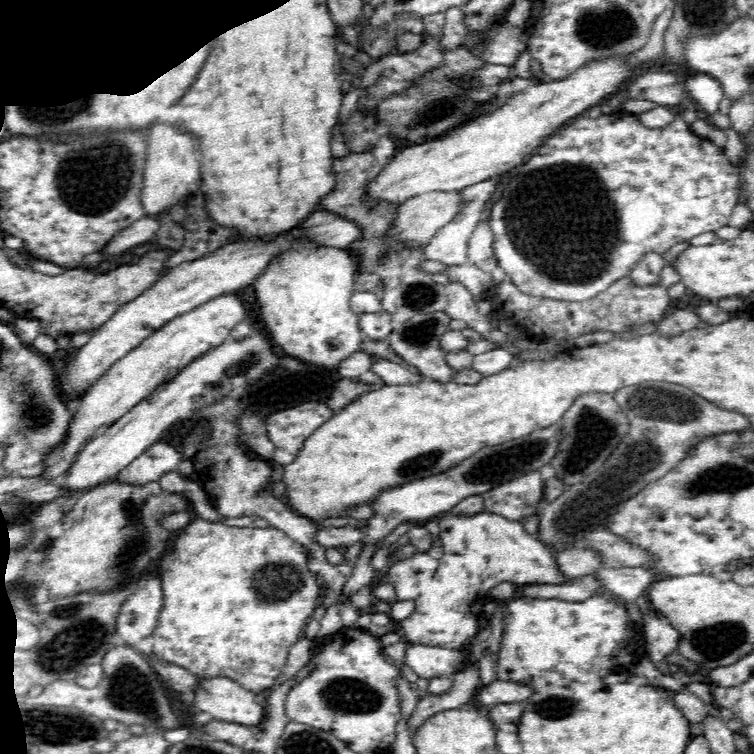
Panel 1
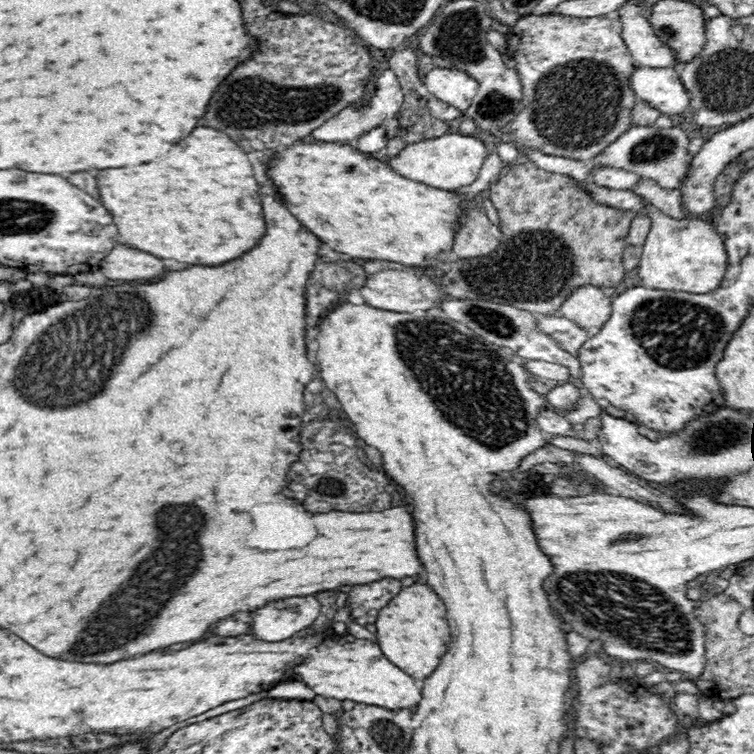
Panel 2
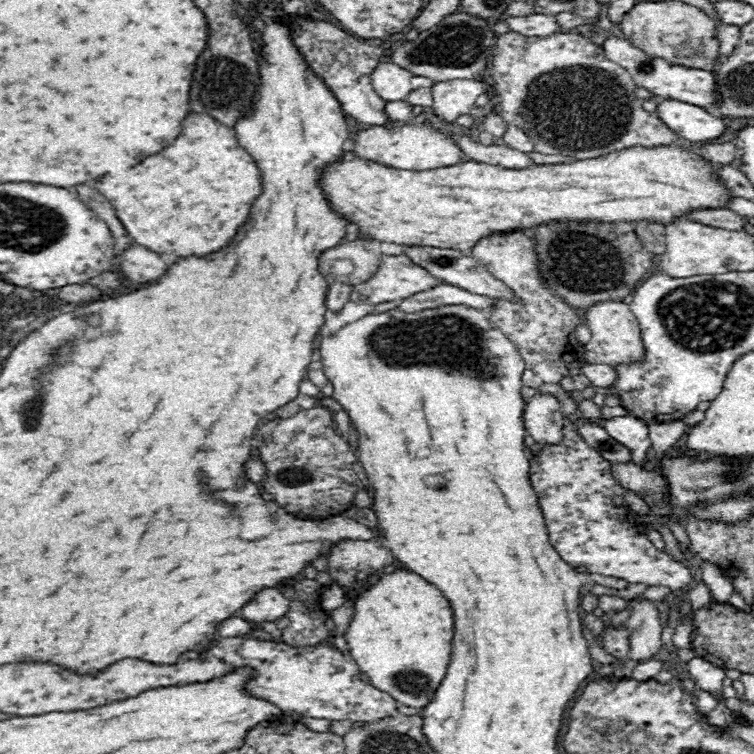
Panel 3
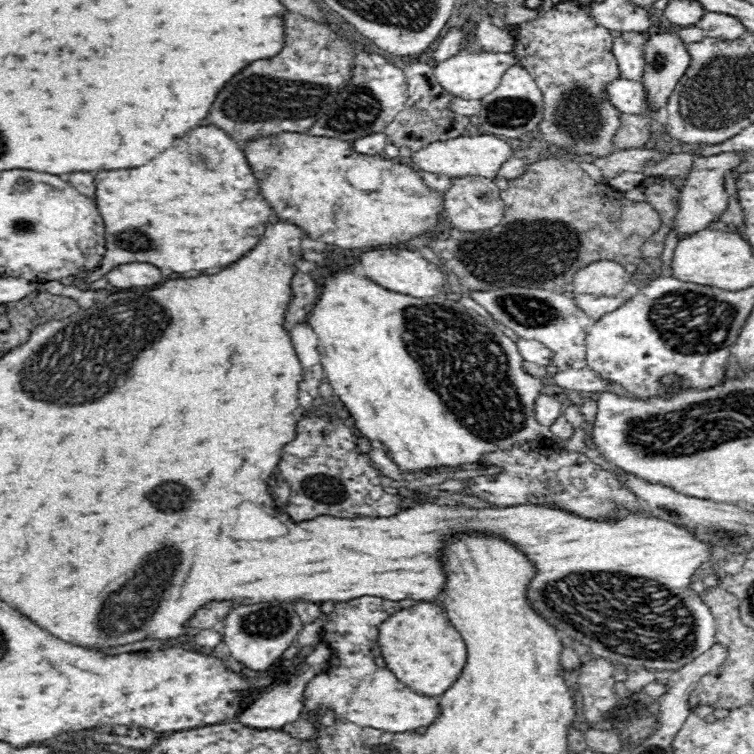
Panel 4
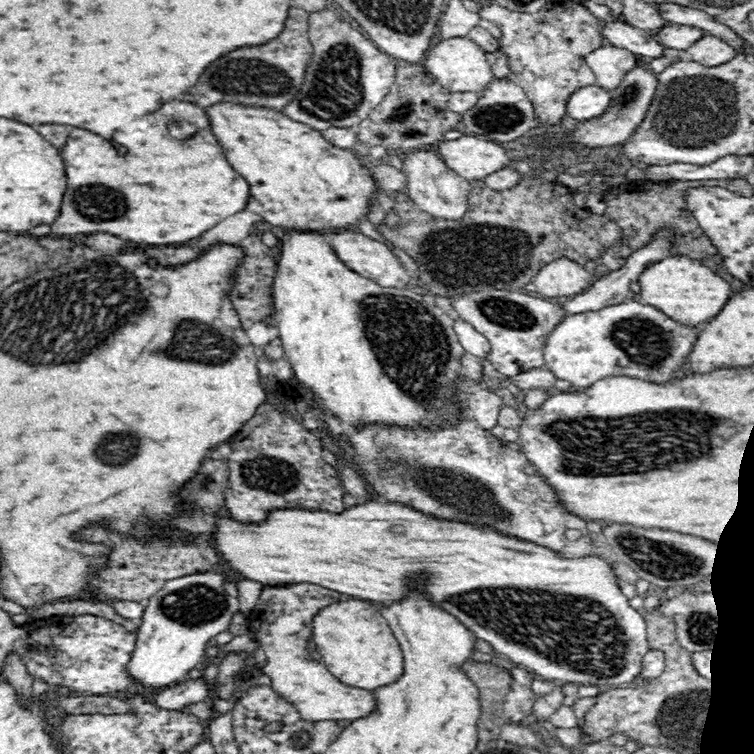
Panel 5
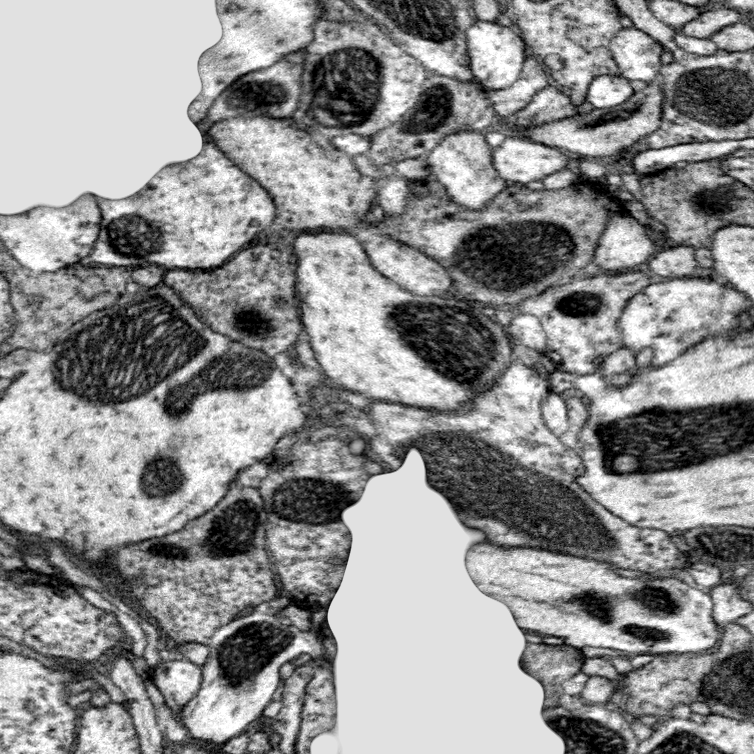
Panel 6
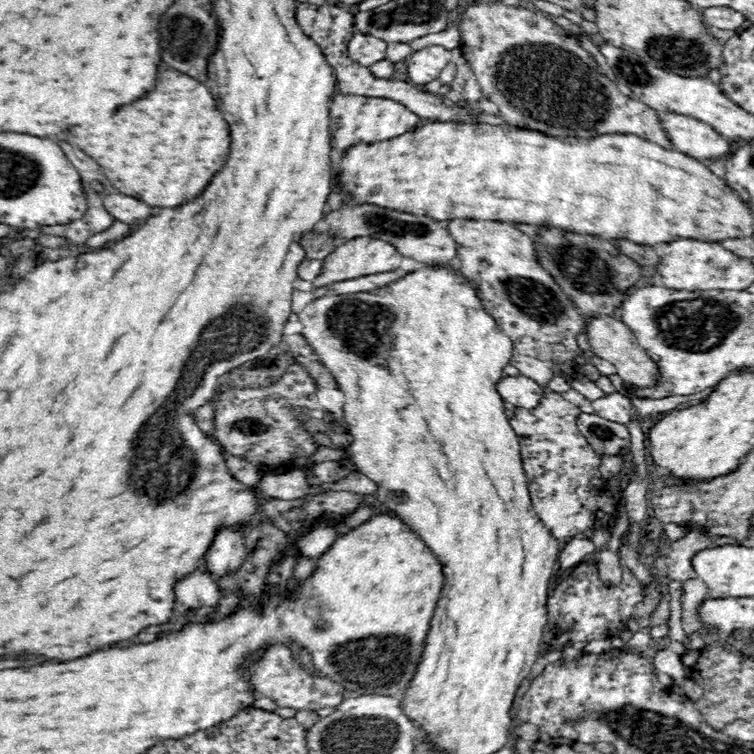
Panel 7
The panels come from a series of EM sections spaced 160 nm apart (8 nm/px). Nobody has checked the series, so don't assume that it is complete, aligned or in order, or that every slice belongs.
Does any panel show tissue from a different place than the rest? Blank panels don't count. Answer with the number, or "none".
1

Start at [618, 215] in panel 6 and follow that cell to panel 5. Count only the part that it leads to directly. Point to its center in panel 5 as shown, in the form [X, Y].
[563, 277]

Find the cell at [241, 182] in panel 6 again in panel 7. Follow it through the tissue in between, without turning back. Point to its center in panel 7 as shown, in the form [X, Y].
[158, 154]

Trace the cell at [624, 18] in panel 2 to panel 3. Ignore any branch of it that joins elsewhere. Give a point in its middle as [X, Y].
[668, 82]

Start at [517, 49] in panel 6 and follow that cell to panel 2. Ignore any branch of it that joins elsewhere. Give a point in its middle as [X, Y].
[450, 84]

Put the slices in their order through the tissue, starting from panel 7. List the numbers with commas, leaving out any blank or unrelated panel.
7, 3, 2, 4, 5, 6

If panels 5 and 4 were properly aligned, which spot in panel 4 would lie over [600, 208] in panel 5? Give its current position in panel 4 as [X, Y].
[631, 195]

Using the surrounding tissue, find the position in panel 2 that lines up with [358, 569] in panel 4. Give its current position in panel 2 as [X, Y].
[368, 561]

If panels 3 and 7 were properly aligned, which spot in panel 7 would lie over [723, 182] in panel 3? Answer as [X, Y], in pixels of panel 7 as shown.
[717, 200]

